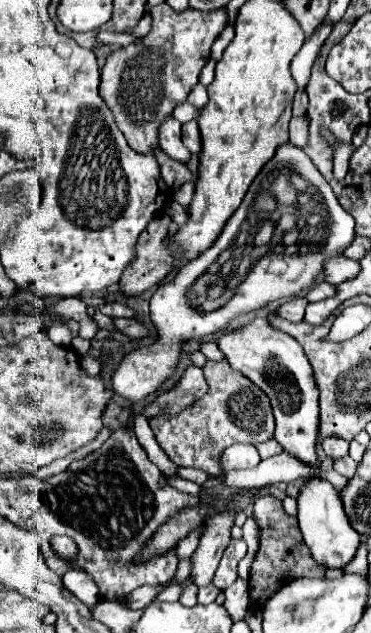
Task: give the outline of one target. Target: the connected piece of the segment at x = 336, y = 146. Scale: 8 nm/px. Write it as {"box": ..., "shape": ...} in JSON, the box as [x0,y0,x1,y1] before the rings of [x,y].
{"box":[319,126,355,180],"shape":[[[325,126],[319,130],[321,138],[331,146],[333,150],[333,174],[337,180],[343,180],[347,170],[349,170],[349,160],[351,160],[351,152],[355,150],[353,142],[339,142],[331,130],[327,130]]]}

